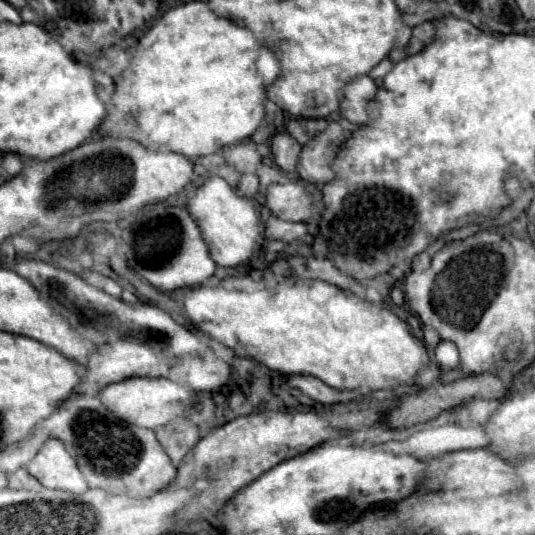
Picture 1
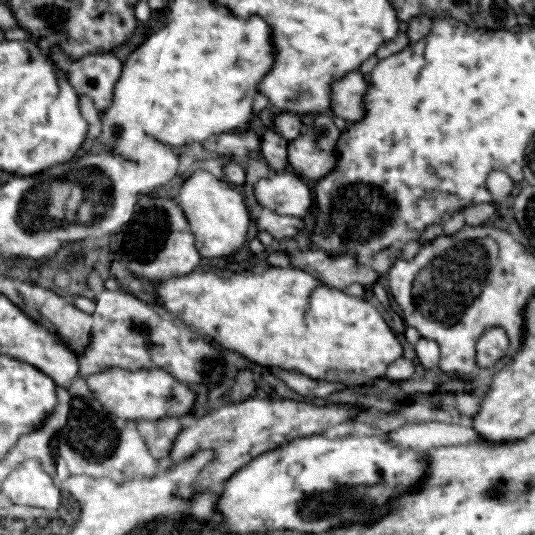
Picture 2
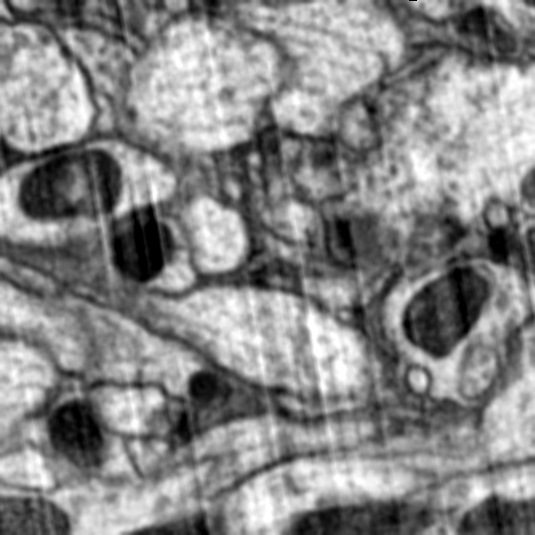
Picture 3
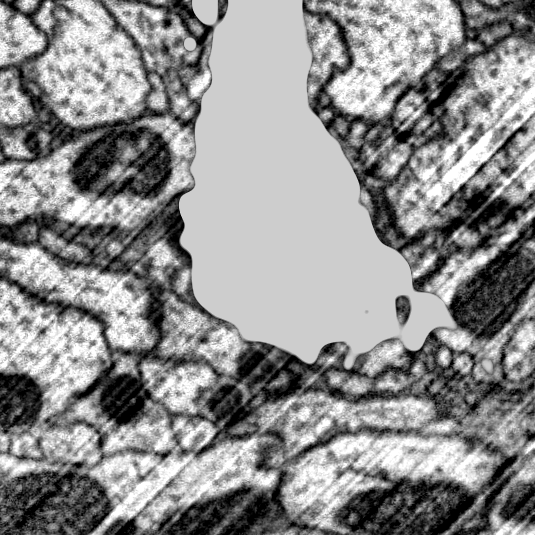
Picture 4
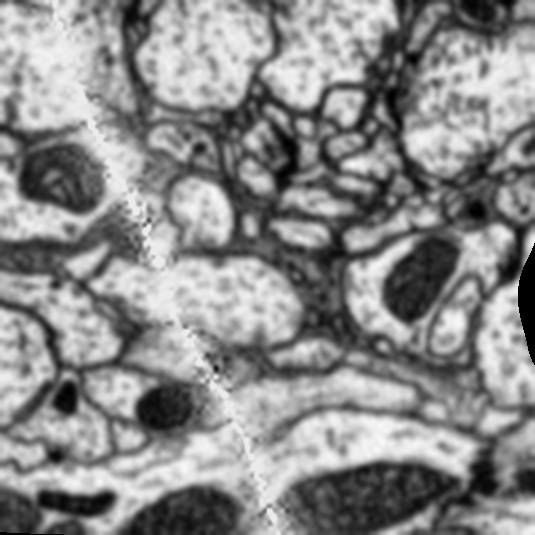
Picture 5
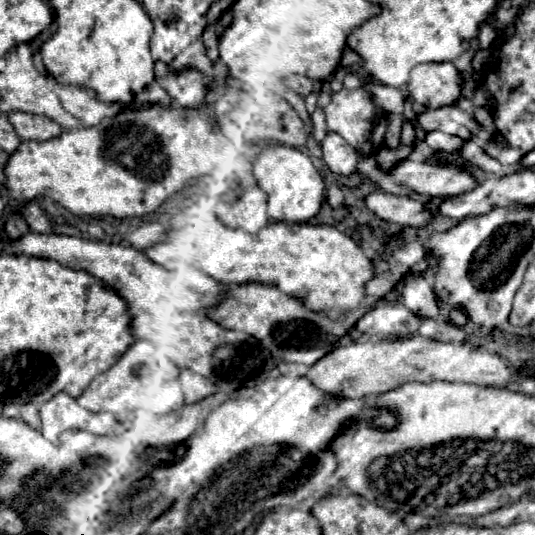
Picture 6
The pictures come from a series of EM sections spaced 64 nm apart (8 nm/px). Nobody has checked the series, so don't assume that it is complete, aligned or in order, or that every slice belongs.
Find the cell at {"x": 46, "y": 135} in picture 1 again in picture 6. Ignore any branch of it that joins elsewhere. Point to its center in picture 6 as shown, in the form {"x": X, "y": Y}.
{"x": 103, "y": 41}

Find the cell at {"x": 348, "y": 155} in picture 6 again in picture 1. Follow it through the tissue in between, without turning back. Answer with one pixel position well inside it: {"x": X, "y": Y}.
{"x": 286, "y": 150}

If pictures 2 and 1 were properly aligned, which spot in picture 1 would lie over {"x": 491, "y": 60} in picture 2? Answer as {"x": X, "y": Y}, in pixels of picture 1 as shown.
{"x": 504, "y": 63}

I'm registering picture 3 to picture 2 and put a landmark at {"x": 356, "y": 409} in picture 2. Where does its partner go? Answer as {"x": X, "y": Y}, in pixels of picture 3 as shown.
{"x": 344, "y": 434}

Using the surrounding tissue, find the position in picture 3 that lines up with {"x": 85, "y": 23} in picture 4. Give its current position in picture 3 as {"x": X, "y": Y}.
{"x": 33, "y": 48}

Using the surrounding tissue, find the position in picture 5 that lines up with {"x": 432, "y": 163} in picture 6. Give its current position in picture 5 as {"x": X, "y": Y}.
{"x": 349, "y": 190}

